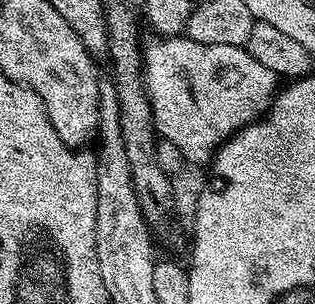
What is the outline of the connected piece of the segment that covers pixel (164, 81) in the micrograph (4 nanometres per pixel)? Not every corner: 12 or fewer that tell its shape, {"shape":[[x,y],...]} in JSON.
{"shape":[[156,36],[160,138],[211,163],[267,115],[277,71],[230,44]]}

